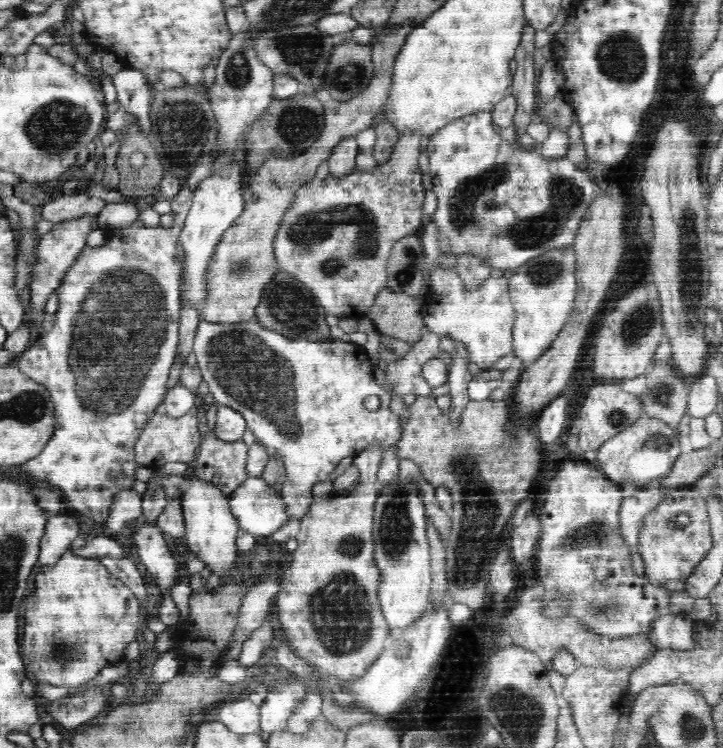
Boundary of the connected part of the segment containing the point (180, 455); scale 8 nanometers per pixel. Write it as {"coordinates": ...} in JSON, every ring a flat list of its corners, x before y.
{"coordinates":[[192,405,188,412,182,416,170,416,162,408,156,410,147,421,146,430,134,444,135,459,140,465,156,471,159,466,164,466,168,462,188,462,193,463,196,458,198,446,204,438,198,428,198,408]]}

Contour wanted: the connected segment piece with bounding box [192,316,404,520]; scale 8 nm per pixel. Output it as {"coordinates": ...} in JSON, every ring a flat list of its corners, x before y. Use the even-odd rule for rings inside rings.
{"coordinates":[[257,317,250,320,236,323,236,324,212,324,204,320,200,321,196,334,193,340,193,348,197,356,197,365,200,367,203,374,203,380,209,386,209,392,212,392,212,396,215,398,215,402,219,404,225,404,235,408,246,419,248,428,253,431,256,436,256,440,263,446,272,446,276,450,276,454,282,459,286,471,286,480,281,488,285,503,289,514,299,520,304,516,305,512,311,507,311,504,315,500,313,495,313,488,321,482,327,481,330,473,338,466,338,463,342,458,346,456,355,457,360,452,365,451,367,448,378,447,383,453,390,447,394,447,400,440,403,434,402,421,390,410,390,392,380,387,380,384,376,382,374,377,373,367,370,363,370,358,366,349,350,341,344,342,344,340,328,338,326,340,310,340,306,337,292,338,284,336,283,333,276,332,262,323,258,322],[368,395,377,395,381,399,381,407,376,411,370,411,362,405,364,398]]}

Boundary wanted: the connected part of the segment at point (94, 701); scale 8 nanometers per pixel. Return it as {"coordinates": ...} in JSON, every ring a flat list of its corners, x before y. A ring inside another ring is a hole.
{"coordinates":[[100,688,90,689,60,700,54,700,49,712,65,731,69,732,77,726,82,726,94,718,98,718,106,708,106,699]]}

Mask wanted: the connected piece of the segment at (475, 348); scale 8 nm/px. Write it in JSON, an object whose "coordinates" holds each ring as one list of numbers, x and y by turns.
{"coordinates":[[435,265,435,272,431,276,432,294,424,311,427,328,440,335,450,334,455,340,465,342,472,364,482,371,492,369,500,358,514,350,513,334,517,314,508,295,507,278,490,277,480,290,467,294,455,269,443,270]]}

